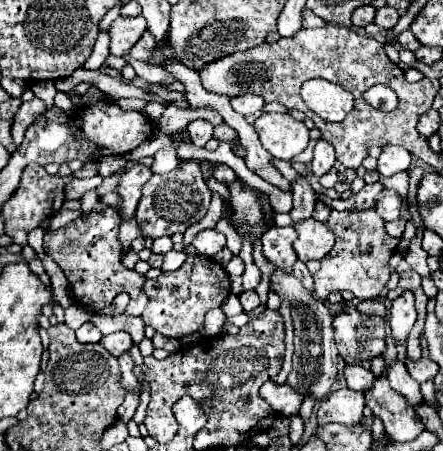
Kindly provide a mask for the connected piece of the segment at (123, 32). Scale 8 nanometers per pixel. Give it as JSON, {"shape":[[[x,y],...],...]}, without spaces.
{"shape":[[[119,16],[111,28],[109,28],[109,36],[111,36],[111,54],[113,56],[123,56],[129,52],[129,48],[141,38],[141,34],[145,32],[147,24],[143,16],[137,18],[123,18]]]}

